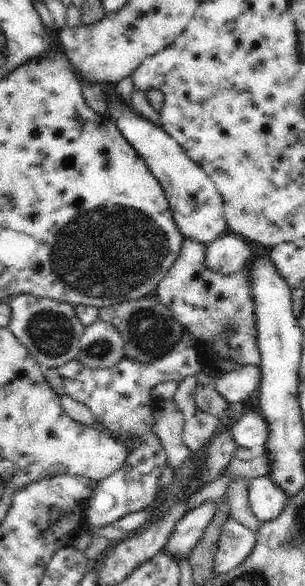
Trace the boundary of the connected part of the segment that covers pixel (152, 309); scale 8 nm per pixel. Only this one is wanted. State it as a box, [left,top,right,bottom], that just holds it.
[98,293,185,364]

